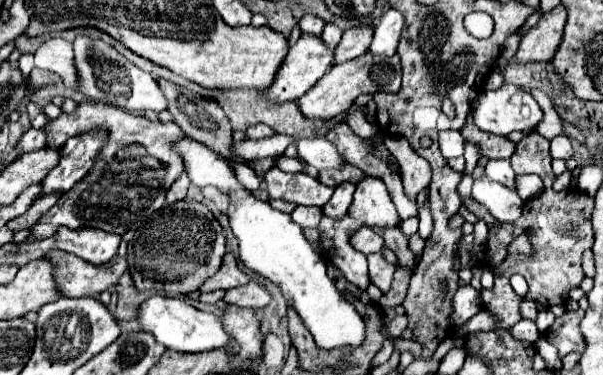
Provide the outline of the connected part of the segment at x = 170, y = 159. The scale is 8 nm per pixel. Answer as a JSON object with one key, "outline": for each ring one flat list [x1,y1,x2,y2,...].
{"outline":[[85,101,79,103,73,113,61,113,43,129,47,135,45,147,49,149,59,149,69,137,83,135,93,129,109,131,109,143,99,149,93,169,65,195,61,195,59,201,31,227,25,243,53,237,59,227,93,227,117,235,135,231,153,211,163,207,169,187,183,173,179,155,171,153,171,141,175,141,175,137,183,137,183,131,175,123,151,123,145,117,131,115,115,105]]}

